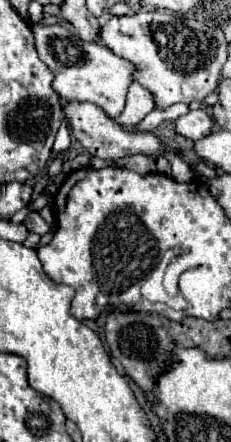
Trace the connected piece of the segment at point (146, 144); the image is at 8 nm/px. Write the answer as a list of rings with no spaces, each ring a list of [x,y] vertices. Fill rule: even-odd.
[[[65,103],[63,105],[65,117],[69,119],[69,127],[71,133],[75,135],[75,139],[89,151],[89,155],[99,157],[99,159],[121,159],[127,155],[147,155],[147,157],[159,157],[165,153],[165,145],[161,143],[159,137],[155,137],[149,131],[137,131],[137,129],[125,129],[119,123],[115,123],[113,119],[109,119],[103,109],[99,109],[93,103]]]

